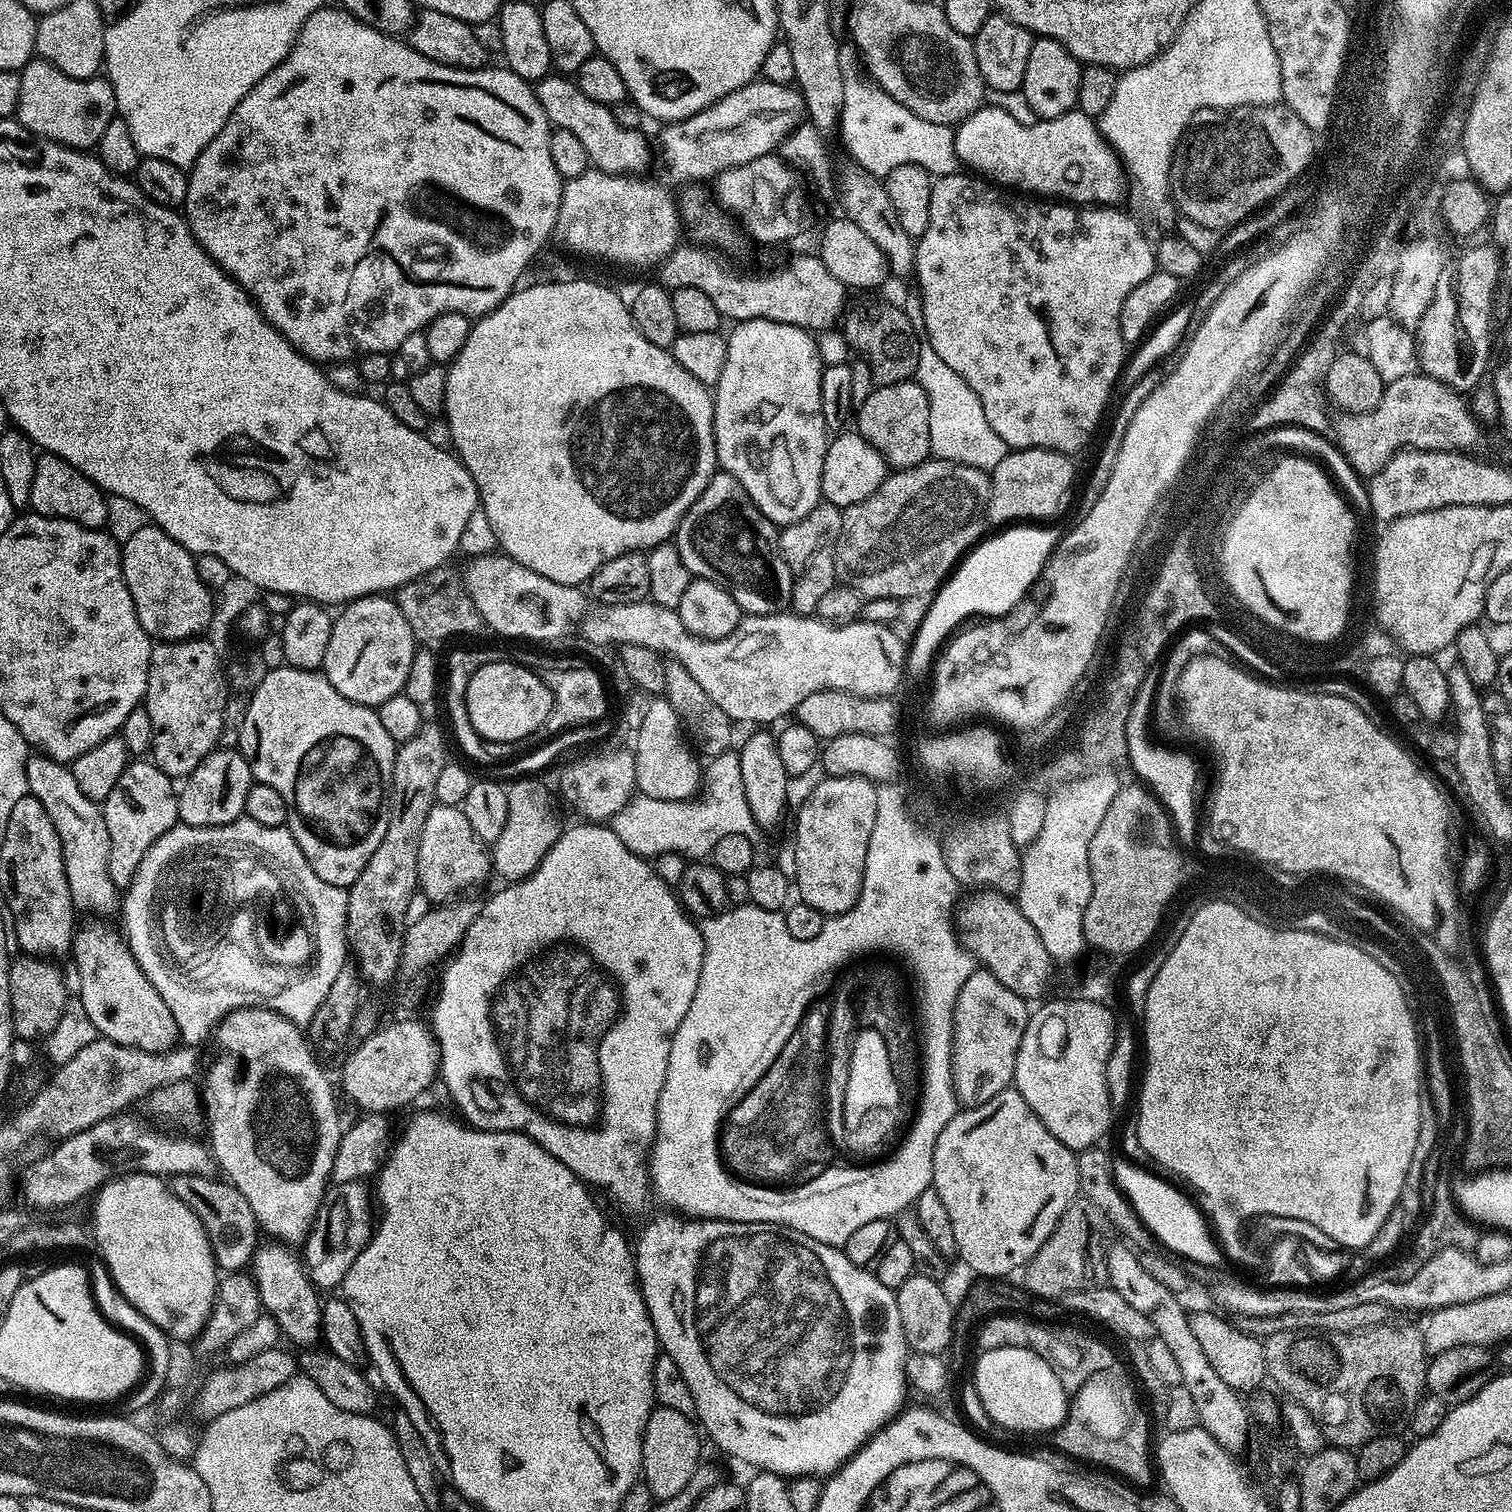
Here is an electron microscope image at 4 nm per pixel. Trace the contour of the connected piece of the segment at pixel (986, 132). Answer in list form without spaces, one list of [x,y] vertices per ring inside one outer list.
[[[988,107],[977,108],[971,116],[960,121],[955,129],[956,157],[964,168],[973,168],[968,170],[987,178],[993,185],[1019,190],[1024,194],[1035,194],[1040,198],[1055,198],[1076,206],[1108,206],[1113,203],[1112,196],[1120,192],[1122,170],[1119,159],[1100,135],[1097,121],[1093,117],[1073,110],[1053,120],[1037,119],[1034,124],[1023,124],[1002,107]]]

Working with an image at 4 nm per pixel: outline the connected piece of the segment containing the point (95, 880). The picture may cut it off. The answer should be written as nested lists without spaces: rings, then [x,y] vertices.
[[[43,754],[29,755],[26,782],[30,795],[42,802],[46,814],[50,814],[50,822],[54,822],[54,830],[64,855],[72,905],[81,913],[115,913],[118,908],[118,889],[110,878],[110,830],[106,830],[101,805],[82,794],[78,782],[74,782],[71,767],[59,764],[57,760],[51,760]]]

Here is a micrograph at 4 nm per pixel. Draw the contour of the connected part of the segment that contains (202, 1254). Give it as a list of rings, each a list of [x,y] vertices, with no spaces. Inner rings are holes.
[[[130,1172],[127,1174],[117,1175],[115,1178],[108,1180],[100,1185],[95,1193],[94,1201],[96,1200],[96,1213],[92,1216],[92,1226],[90,1225],[90,1236],[96,1242],[96,1248],[100,1251],[100,1256],[104,1259],[103,1267],[106,1269],[109,1276],[112,1278],[112,1283],[116,1285],[117,1292],[127,1303],[131,1304],[148,1319],[154,1322],[154,1326],[158,1326],[162,1331],[173,1341],[189,1340],[195,1341],[207,1318],[211,1313],[212,1306],[215,1302],[216,1291],[218,1285],[218,1275],[216,1276],[217,1257],[214,1255],[212,1247],[208,1242],[207,1236],[204,1234],[202,1222],[189,1210],[171,1190],[171,1187],[161,1177],[151,1176],[145,1172]]]

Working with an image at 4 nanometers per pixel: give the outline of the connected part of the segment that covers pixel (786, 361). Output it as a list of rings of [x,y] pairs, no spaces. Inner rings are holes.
[[[741,320],[735,325],[732,333],[727,333],[728,349],[726,350],[726,362],[722,366],[722,378],[714,385],[714,399],[712,401],[712,429],[716,439],[716,459],[719,467],[729,472],[751,498],[756,509],[764,515],[768,521],[777,526],[787,526],[806,518],[810,510],[814,510],[816,504],[821,503],[820,487],[822,486],[822,466],[826,458],[826,450],[830,443],[830,429],[822,414],[822,400],[820,398],[820,373],[822,365],[820,355],[816,349],[816,341],[813,333],[807,328],[790,326],[773,320]]]

